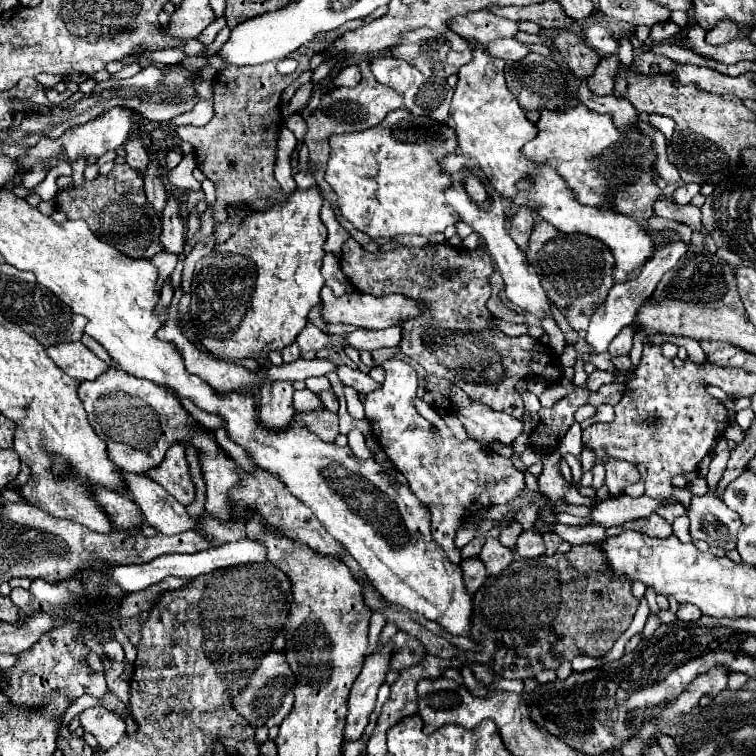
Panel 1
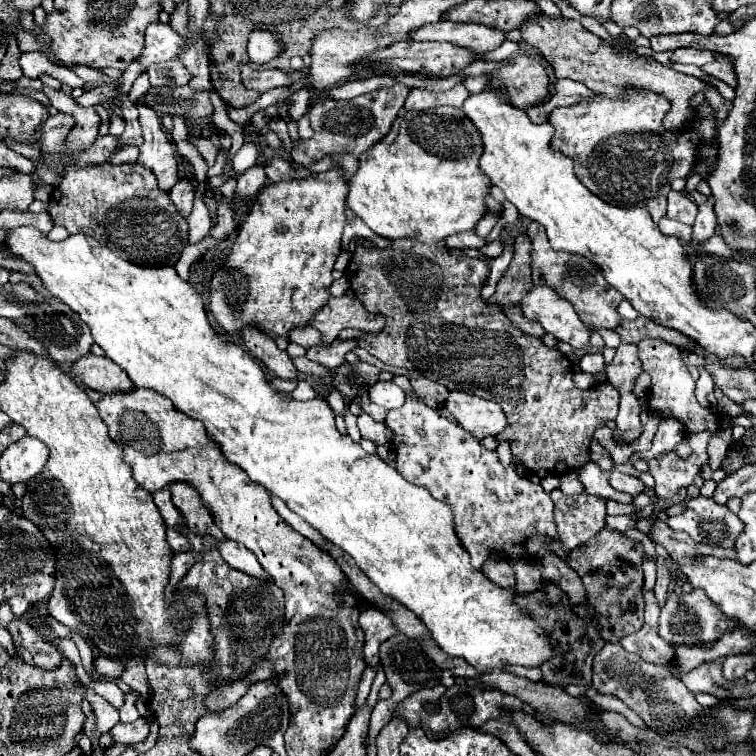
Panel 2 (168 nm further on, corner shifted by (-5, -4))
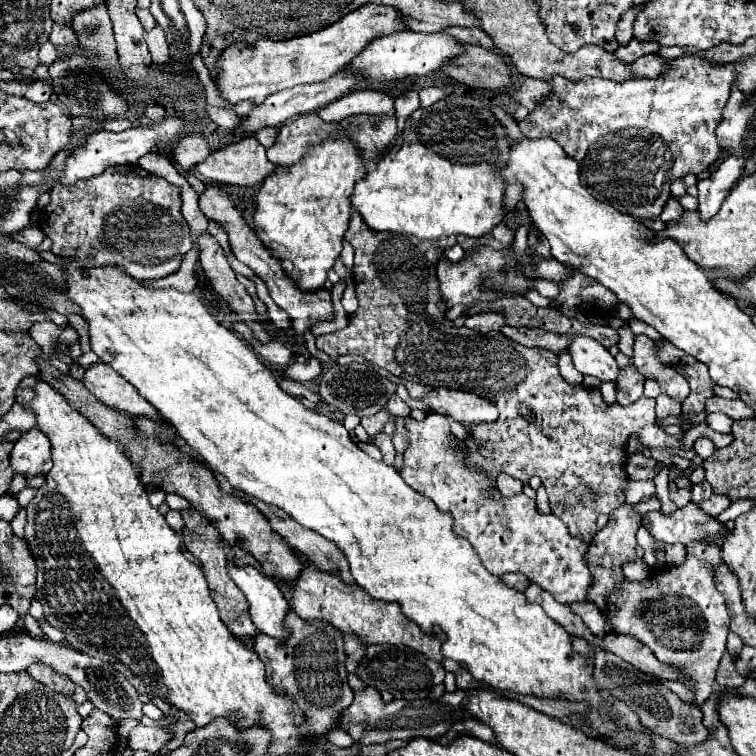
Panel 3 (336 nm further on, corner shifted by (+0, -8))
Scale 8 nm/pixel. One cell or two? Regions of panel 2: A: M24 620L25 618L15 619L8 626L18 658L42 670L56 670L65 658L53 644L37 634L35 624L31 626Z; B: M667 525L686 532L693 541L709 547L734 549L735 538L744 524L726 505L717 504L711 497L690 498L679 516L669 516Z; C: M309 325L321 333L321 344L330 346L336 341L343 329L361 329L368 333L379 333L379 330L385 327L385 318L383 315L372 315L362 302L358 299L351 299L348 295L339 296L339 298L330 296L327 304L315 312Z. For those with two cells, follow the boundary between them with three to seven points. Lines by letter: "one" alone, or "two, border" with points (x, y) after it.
A: one
B: one
C: one

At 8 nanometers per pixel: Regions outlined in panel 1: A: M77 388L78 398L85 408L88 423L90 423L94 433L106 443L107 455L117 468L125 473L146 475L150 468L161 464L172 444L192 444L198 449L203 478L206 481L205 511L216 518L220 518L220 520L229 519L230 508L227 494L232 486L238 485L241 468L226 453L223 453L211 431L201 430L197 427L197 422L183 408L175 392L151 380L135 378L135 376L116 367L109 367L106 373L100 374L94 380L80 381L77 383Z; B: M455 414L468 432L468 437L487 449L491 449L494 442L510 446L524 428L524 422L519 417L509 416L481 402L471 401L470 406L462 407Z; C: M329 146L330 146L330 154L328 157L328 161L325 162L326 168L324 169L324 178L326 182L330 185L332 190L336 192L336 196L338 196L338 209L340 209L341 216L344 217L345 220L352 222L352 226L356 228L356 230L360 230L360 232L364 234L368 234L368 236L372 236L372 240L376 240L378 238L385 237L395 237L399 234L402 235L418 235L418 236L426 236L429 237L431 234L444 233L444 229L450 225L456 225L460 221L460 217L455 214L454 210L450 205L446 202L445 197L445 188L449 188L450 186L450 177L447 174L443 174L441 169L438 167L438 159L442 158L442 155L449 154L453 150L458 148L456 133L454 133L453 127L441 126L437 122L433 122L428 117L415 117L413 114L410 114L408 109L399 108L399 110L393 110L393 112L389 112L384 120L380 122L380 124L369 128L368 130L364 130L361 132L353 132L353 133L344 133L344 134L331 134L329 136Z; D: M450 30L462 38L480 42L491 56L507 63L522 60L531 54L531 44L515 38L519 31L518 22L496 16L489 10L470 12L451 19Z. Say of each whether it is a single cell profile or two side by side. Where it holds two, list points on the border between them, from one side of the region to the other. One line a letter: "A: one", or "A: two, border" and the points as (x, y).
A: one
B: one
C: one
D: two, border (514, 37), (499, 37), (485, 45)

